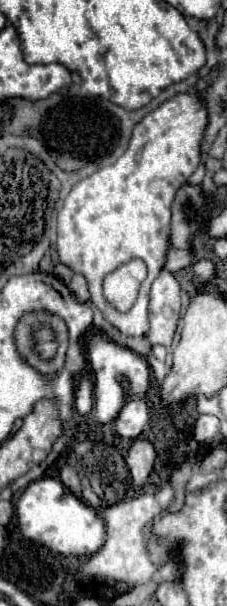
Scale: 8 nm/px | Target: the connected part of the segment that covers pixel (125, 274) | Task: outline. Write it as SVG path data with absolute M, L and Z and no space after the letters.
M130 260L104 280L104 298L118 312L126 312L134 306L138 296L138 284L146 278L146 264L142 260Z

